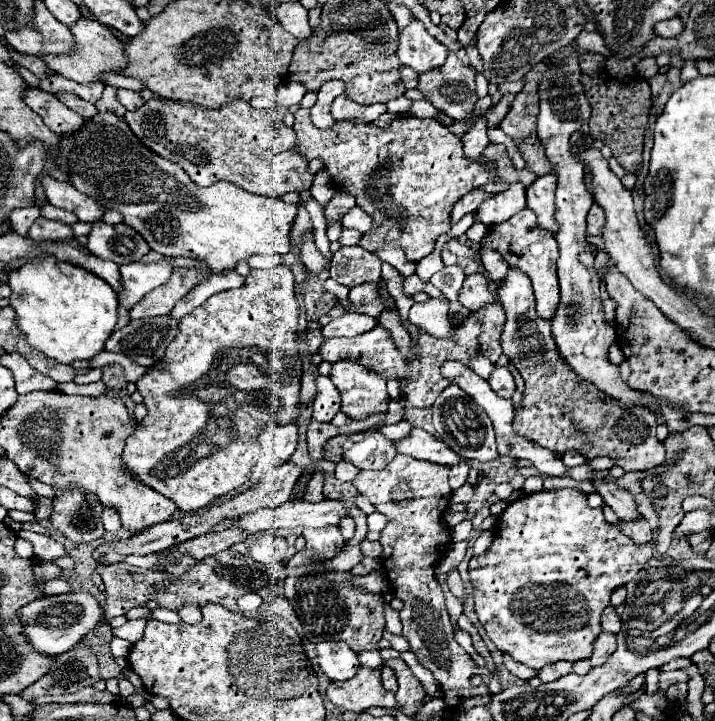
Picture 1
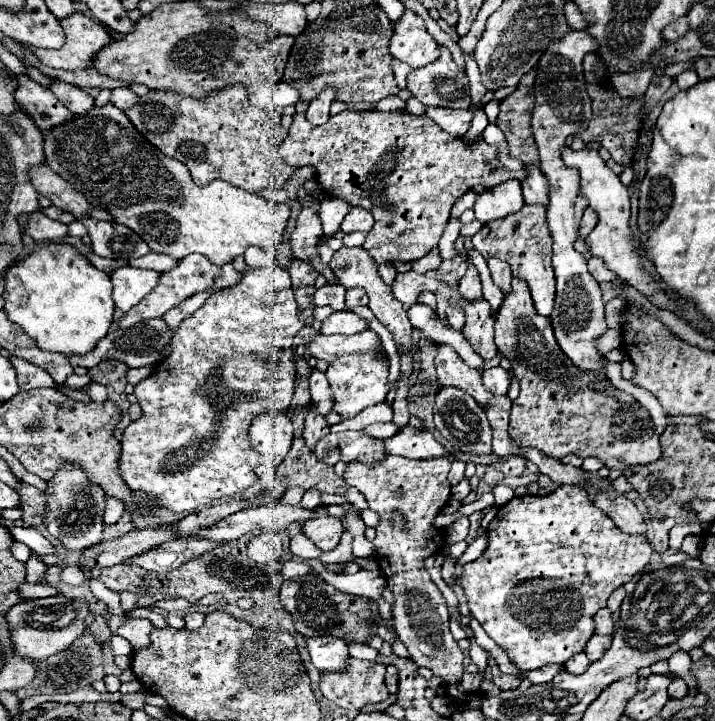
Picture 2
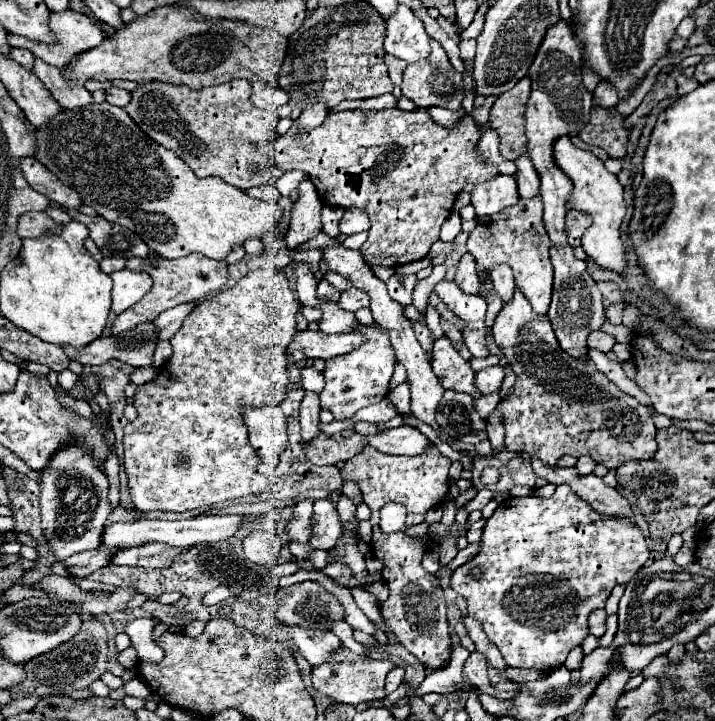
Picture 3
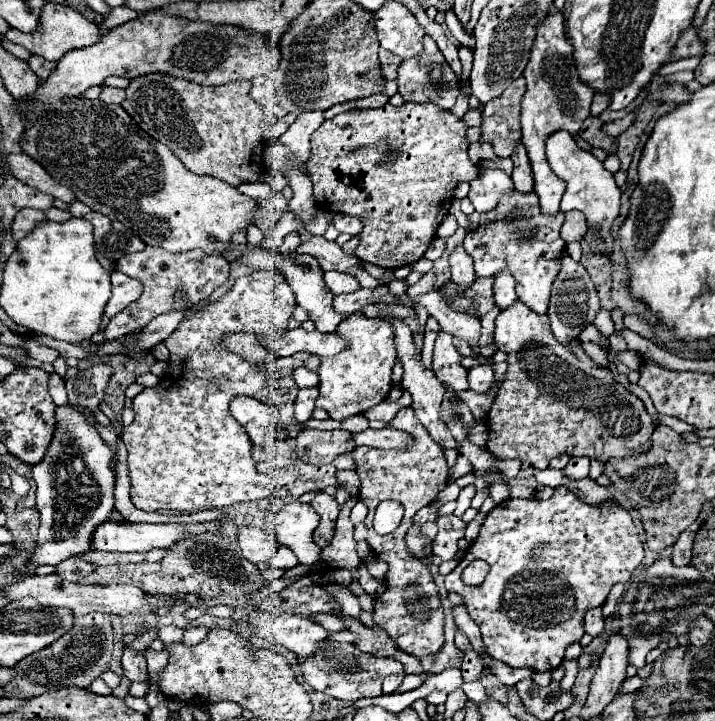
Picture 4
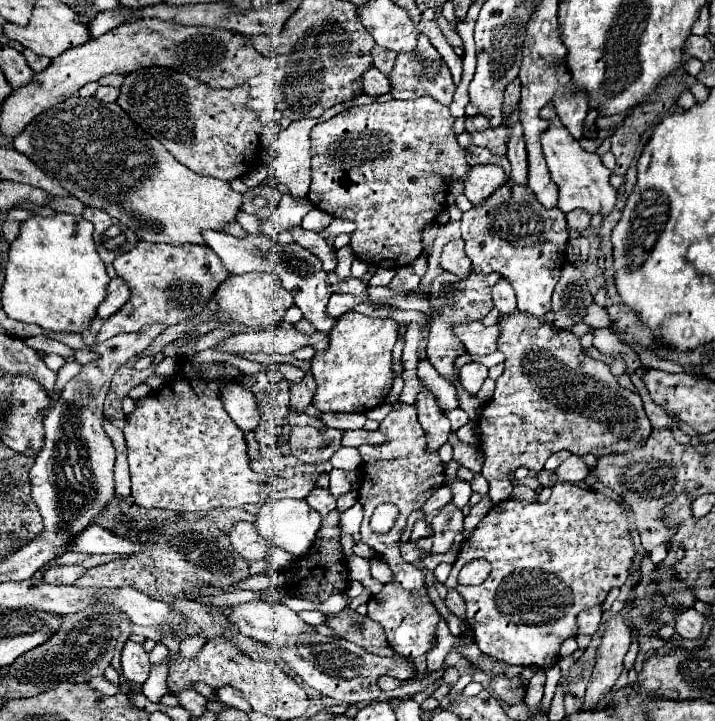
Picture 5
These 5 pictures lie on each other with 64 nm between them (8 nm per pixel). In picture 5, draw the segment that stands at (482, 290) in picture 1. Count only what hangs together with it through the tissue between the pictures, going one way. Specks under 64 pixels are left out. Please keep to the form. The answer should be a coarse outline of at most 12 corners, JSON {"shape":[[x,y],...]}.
{"shape":[[464,240],[446,244],[442,268],[466,278],[472,262],[464,252]]}

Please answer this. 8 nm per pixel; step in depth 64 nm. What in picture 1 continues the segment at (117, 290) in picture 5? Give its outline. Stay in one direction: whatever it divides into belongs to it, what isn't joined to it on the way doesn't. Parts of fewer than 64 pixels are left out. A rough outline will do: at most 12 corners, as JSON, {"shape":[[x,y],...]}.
{"shape":[[170,260],[120,266],[120,304],[132,308],[174,272]]}

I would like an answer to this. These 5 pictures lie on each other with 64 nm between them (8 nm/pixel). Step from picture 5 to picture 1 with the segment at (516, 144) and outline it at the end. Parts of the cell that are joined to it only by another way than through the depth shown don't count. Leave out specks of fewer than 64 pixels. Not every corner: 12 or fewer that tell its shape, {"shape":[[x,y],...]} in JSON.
{"shape":[[556,176],[538,178],[526,192],[528,208],[552,236],[556,222]]}

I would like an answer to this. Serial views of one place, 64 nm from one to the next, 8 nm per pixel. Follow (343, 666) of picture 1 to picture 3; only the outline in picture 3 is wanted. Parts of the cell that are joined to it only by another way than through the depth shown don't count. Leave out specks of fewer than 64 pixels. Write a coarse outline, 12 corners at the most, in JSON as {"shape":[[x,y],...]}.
{"shape":[[280,628],[312,664],[332,662],[342,646],[332,632]]}

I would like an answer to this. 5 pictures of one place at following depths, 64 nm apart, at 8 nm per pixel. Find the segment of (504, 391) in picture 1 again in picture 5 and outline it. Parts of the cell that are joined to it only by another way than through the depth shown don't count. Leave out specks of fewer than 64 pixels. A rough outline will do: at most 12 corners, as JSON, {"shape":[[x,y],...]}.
{"shape":[[478,362],[460,368],[460,384],[476,394],[488,378]]}

